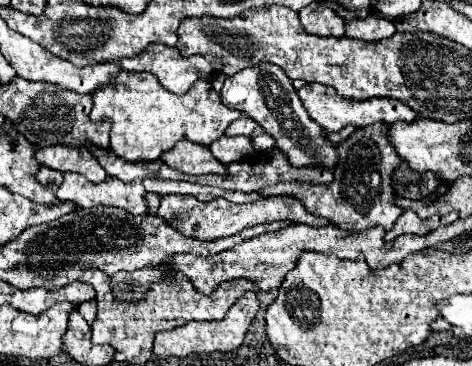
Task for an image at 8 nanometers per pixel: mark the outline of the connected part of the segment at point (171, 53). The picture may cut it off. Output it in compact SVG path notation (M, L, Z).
M162 43L148 45L142 53L132 59L120 61L124 69L148 71L160 79L160 83L172 93L186 93L194 81L210 79L214 69L202 55L182 57L176 47Z

